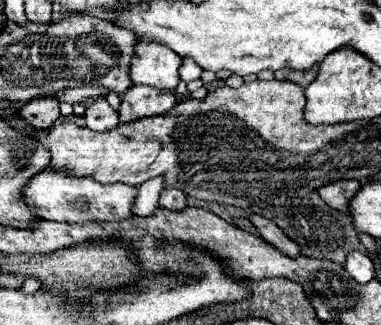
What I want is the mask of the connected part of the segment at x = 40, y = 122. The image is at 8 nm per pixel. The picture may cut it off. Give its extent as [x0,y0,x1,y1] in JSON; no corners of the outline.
[19,97,59,129]

